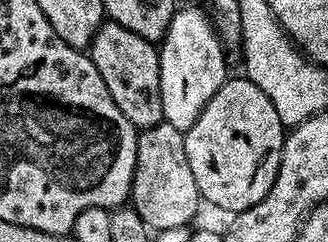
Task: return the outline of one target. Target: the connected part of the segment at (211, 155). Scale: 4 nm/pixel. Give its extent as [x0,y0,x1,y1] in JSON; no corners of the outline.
[183,80,285,214]

